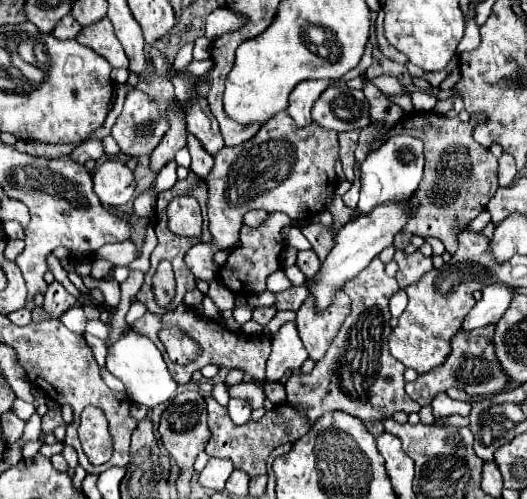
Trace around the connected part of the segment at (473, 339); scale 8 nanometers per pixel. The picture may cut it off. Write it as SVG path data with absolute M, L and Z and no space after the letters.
M494 325L476 329L474 333L466 333L466 331L456 333L452 337L452 351L446 357L446 361L440 367L434 367L432 371L418 375L416 381L406 383L406 393L424 407L430 405L438 393L444 393L450 387L464 389L468 395L486 395L508 387L506 377L502 377L502 369L498 369L498 361L494 361L492 333L494 333Z

